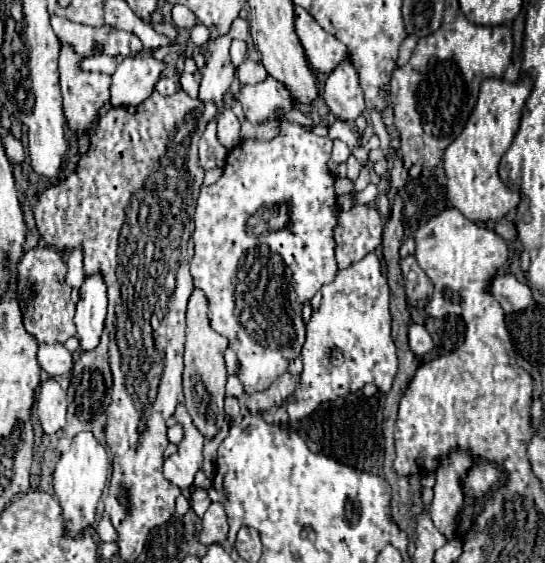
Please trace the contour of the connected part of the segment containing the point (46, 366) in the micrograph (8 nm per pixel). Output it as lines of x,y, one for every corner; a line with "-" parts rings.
41,344
37,360
49,376
63,376
73,368
71,352
63,344

